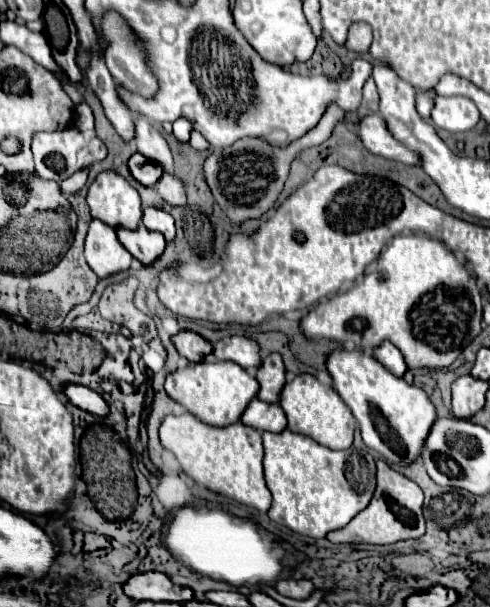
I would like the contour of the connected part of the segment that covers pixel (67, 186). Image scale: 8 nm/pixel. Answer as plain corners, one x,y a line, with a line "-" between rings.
84,168
84,170
80,170
78,174
72,174
70,178
62,180
62,182
60,182
62,194
64,194
64,196
70,196
70,194
76,194
76,192
80,192
80,190
82,190
82,186
86,184
88,174
89,168

